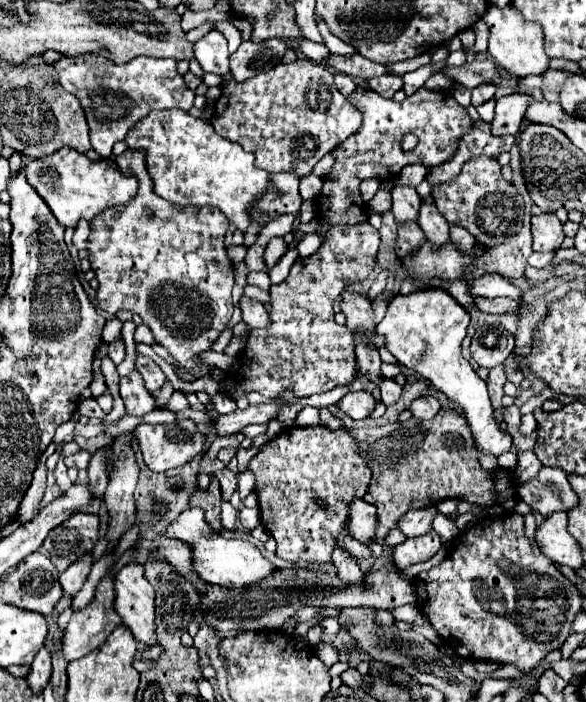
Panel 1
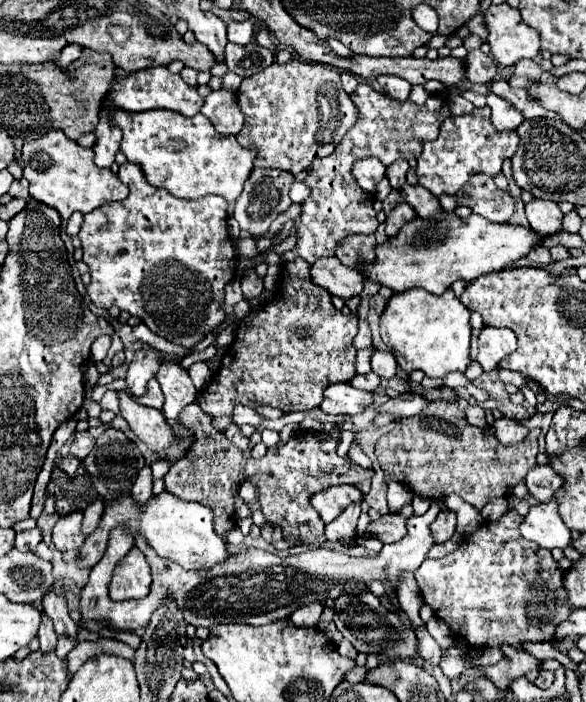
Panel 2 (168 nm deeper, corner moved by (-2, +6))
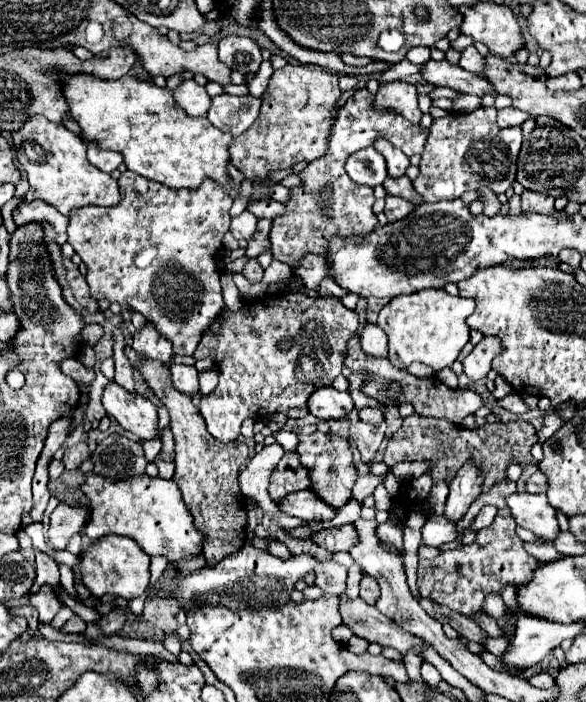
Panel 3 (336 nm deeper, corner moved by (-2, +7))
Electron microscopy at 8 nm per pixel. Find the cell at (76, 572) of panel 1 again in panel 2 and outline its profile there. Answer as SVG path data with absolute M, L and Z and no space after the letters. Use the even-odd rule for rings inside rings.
M164 490L160 496L152 496L144 506L136 506L132 496L122 496L116 502L106 504L100 516L98 528L86 538L84 546L80 548L80 554L82 554L80 568L94 566L104 556L108 546L108 534L116 526L126 526L126 532L134 538L142 534L148 540L148 546L158 556L172 560L186 570L210 568L230 556L226 550L226 542L218 538L218 534L212 528L212 512L198 502L180 500L174 494Z

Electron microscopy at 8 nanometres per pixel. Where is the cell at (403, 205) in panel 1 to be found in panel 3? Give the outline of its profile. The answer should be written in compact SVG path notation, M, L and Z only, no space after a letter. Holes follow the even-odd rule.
M378 139L374 147L376 147L378 153L382 153L386 157L388 175L390 177L402 177L404 171L408 169L408 165L410 165L410 159L400 149L396 149L394 145L390 145L386 139Z

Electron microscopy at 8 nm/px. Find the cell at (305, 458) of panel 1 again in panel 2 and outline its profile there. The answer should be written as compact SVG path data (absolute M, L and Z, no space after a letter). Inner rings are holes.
M338 428L330 430L332 438L322 440L322 434L314 432L296 432L288 444L268 448L264 458L248 458L244 464L246 476L252 484L260 488L260 510L268 520L282 526L284 536L302 536L304 544L322 544L324 522L318 518L316 510L308 504L310 494L326 490L336 484L356 484L360 480L372 478L374 470L364 470L336 454L338 446Z

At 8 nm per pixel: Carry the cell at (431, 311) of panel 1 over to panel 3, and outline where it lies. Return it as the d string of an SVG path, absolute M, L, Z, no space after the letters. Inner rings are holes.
M424 289L412 295L390 299L378 317L378 327L388 335L390 363L402 369L414 361L430 365L434 371L450 367L458 359L462 347L470 341L470 327L466 319L474 307L476 303L472 299L452 297L444 289Z

